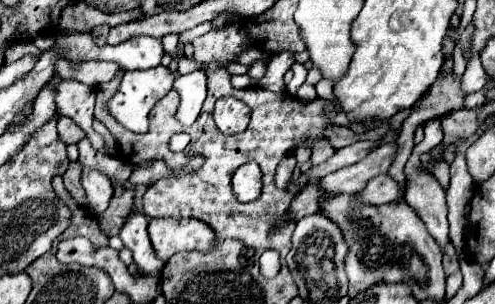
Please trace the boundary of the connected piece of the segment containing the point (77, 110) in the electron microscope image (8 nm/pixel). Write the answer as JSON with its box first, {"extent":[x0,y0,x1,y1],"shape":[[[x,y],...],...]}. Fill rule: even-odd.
{"extent":[57,80,103,150],"shape":[[[63,80],[57,90],[57,108],[59,114],[69,116],[77,122],[79,128],[85,130],[95,150],[103,150],[103,138],[93,130],[93,106],[95,106],[95,90],[87,84],[75,80]]]}

